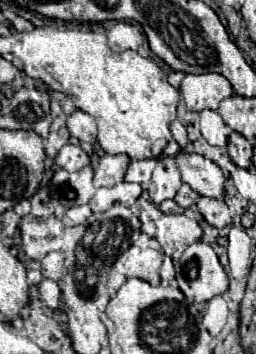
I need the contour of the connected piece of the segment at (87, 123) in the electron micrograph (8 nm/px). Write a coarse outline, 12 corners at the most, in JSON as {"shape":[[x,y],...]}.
{"shape":[[81,110],[67,118],[67,130],[79,142],[97,142],[95,118]]}

